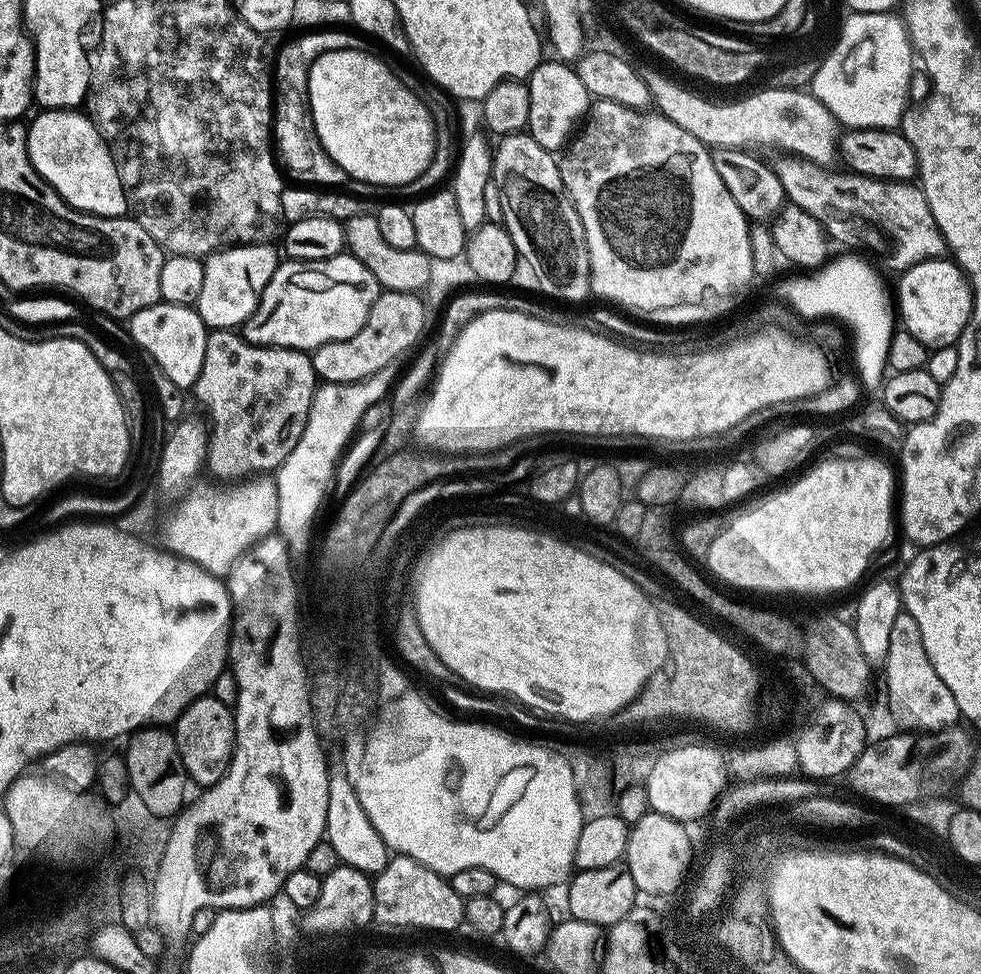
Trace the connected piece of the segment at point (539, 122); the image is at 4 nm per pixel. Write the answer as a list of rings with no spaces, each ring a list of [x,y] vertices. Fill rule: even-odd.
[[[549,58],[533,70],[526,83],[530,90],[527,131],[538,142],[538,146],[549,150],[563,149],[571,141],[590,108],[590,97],[586,86],[582,86],[582,78],[578,78],[571,63]]]

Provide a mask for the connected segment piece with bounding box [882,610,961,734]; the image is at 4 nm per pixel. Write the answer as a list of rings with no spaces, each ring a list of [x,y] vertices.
[[[901,610],[894,626],[890,626],[890,650],[886,650],[882,664],[888,708],[893,718],[901,724],[901,729],[917,734],[940,732],[943,728],[953,727],[961,719],[958,702],[954,702],[954,694],[950,694],[946,682],[938,678],[938,670],[934,670],[926,655],[926,646],[922,646],[918,622],[914,622],[910,613]]]

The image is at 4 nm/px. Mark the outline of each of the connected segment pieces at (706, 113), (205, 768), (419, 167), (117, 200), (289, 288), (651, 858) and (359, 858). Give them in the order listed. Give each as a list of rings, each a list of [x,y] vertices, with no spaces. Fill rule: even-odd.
[[[647,72],[643,73],[644,81],[648,87],[648,93],[652,96],[652,104],[655,111],[659,115],[670,118],[670,122],[674,122],[674,126],[682,126],[682,130],[686,130],[686,134],[694,134],[694,138],[698,138],[703,144],[708,145],[709,149],[715,150],[717,148],[738,148],[745,152],[751,152],[753,154],[765,154],[764,152],[784,152],[780,154],[787,154],[792,158],[799,158],[801,160],[808,160],[811,164],[819,164],[821,166],[832,166],[835,160],[838,160],[838,145],[842,140],[842,128],[841,125],[834,118],[834,114],[830,114],[830,110],[826,110],[826,106],[822,106],[822,102],[818,102],[818,98],[812,95],[811,91],[804,90],[799,92],[796,86],[791,88],[782,88],[779,86],[764,86],[756,92],[753,96],[748,96],[745,100],[732,100],[729,104],[715,104],[712,100],[707,100],[704,96],[699,96],[696,92],[691,92],[688,88],[683,88],[680,84],[675,84],[668,76],[663,76],[660,72]]]
[[[205,694],[174,721],[174,735],[182,766],[193,785],[211,786],[217,784],[226,774],[232,761],[232,749],[236,742],[236,718],[233,709],[216,696]]]
[[[339,48],[318,57],[308,71],[308,108],[312,111],[313,128],[326,154],[345,171],[346,176],[362,184],[379,184],[381,189],[386,190],[390,186],[414,182],[414,178],[418,178],[418,174],[422,174],[426,166],[430,166],[435,154],[435,123],[430,110],[392,73],[392,64],[388,62],[383,64],[378,57],[369,56],[367,52],[364,48]]]
[[[50,108],[37,111],[32,124],[27,125],[28,153],[34,170],[41,178],[72,208],[80,212],[89,212],[91,216],[122,216],[129,211],[128,194],[118,178],[116,163],[108,143],[96,129],[96,122],[83,111],[67,108]]]
[[[341,254],[325,260],[289,260],[277,263],[276,273],[270,278],[254,314],[242,325],[242,335],[253,346],[311,350],[326,342],[354,338],[366,322],[376,299],[380,297],[380,283],[351,254]]]
[[[651,810],[629,827],[623,863],[630,870],[630,878],[634,878],[634,886],[655,892],[681,888],[685,883],[684,875],[692,864],[692,840],[684,828],[687,827],[681,821]]]
[[[340,766],[333,767],[328,773],[324,834],[326,843],[334,846],[334,854],[338,854],[341,864],[369,874],[381,872],[388,865],[390,850],[384,845],[384,839],[380,837],[378,830],[374,830],[366,810],[358,800],[358,794],[354,792],[349,778]]]

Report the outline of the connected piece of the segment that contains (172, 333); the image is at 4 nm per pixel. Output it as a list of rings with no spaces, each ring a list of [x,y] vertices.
[[[163,302],[151,304],[131,316],[126,327],[132,335],[133,342],[157,364],[155,367],[164,372],[174,386],[181,390],[195,389],[198,374],[202,374],[204,369],[206,338],[210,331],[195,307]]]

